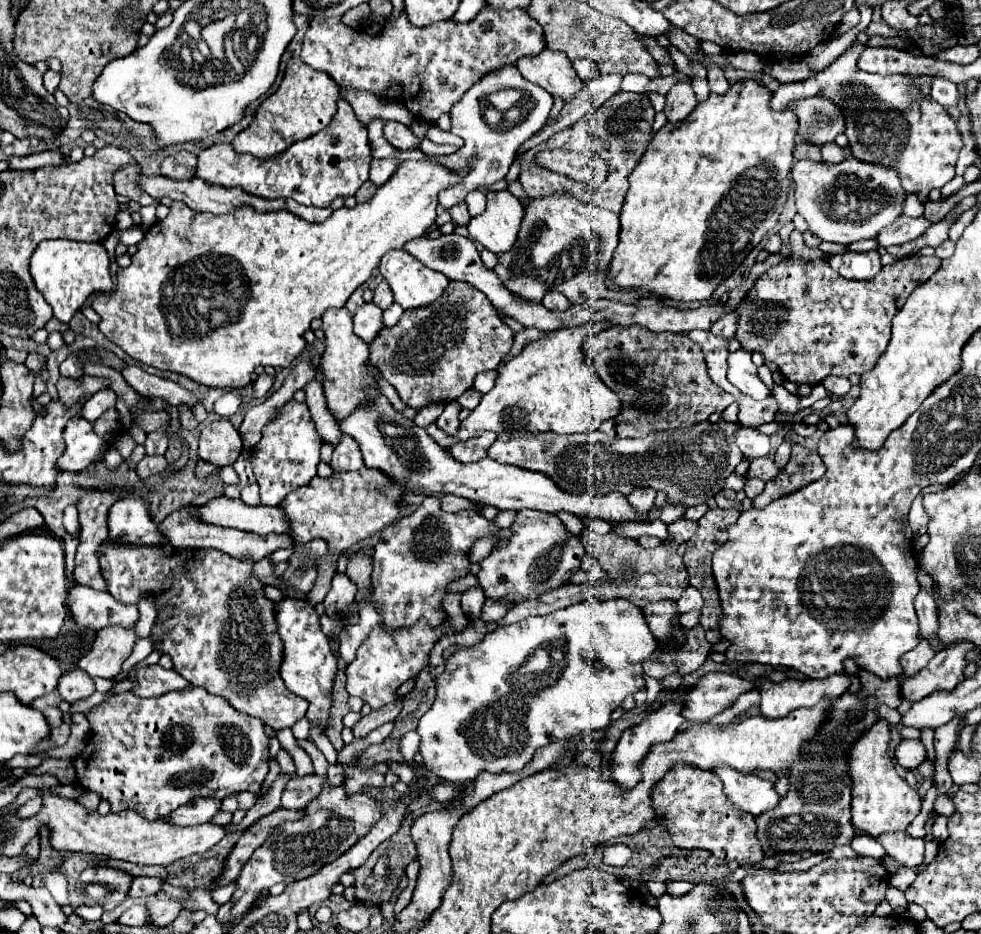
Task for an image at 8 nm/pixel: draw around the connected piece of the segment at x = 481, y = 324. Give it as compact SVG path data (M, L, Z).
M451 280L441 300L435 300L435 304L427 304L427 308L405 310L395 326L383 328L379 336L369 344L371 348L369 360L383 374L383 378L395 386L405 406L423 408L433 402L439 404L439 402L457 400L465 390L473 386L473 380L479 372L497 370L499 362L509 354L513 346L513 338L515 332L505 324L505 320L487 300L487 296L483 296L483 292L479 292L467 282Z

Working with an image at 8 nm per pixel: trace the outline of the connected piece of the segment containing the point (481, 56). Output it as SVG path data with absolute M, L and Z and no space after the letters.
M483 8L473 20L457 24L451 20L441 20L439 24L415 28L407 20L407 12L401 10L399 18L385 20L383 30L379 34L369 34L365 26L351 28L341 22L341 16L335 18L309 18L309 30L303 36L303 50L301 60L309 64L313 70L327 72L341 88L347 90L363 90L371 92L377 98L385 96L389 86L395 84L401 88L401 104L415 116L425 122L437 122L437 118L463 98L463 94L487 72L503 66L503 64L515 64L523 56L537 56L545 50L545 38L543 28L529 16L527 10L513 8Z

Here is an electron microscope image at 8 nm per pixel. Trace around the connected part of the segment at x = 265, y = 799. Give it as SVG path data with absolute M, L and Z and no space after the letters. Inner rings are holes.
M279 774L277 780L269 786L267 794L263 794L263 796L257 800L257 804L255 804L251 810L247 810L247 816L243 818L243 822L241 822L241 824L227 824L227 830L245 830L245 828L249 828L253 822L257 822L259 818L263 818L263 816L271 814L273 810L277 810L277 808L279 808L279 802L281 802L283 788L285 788L285 784L287 784L287 778L291 778L291 776L293 776L293 774Z

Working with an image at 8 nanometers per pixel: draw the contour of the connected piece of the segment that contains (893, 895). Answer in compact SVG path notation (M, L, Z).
M887 886L887 902L895 908L895 906L907 906L907 900L905 900L905 896L903 896L903 892L899 890L899 888L895 888L895 886Z

